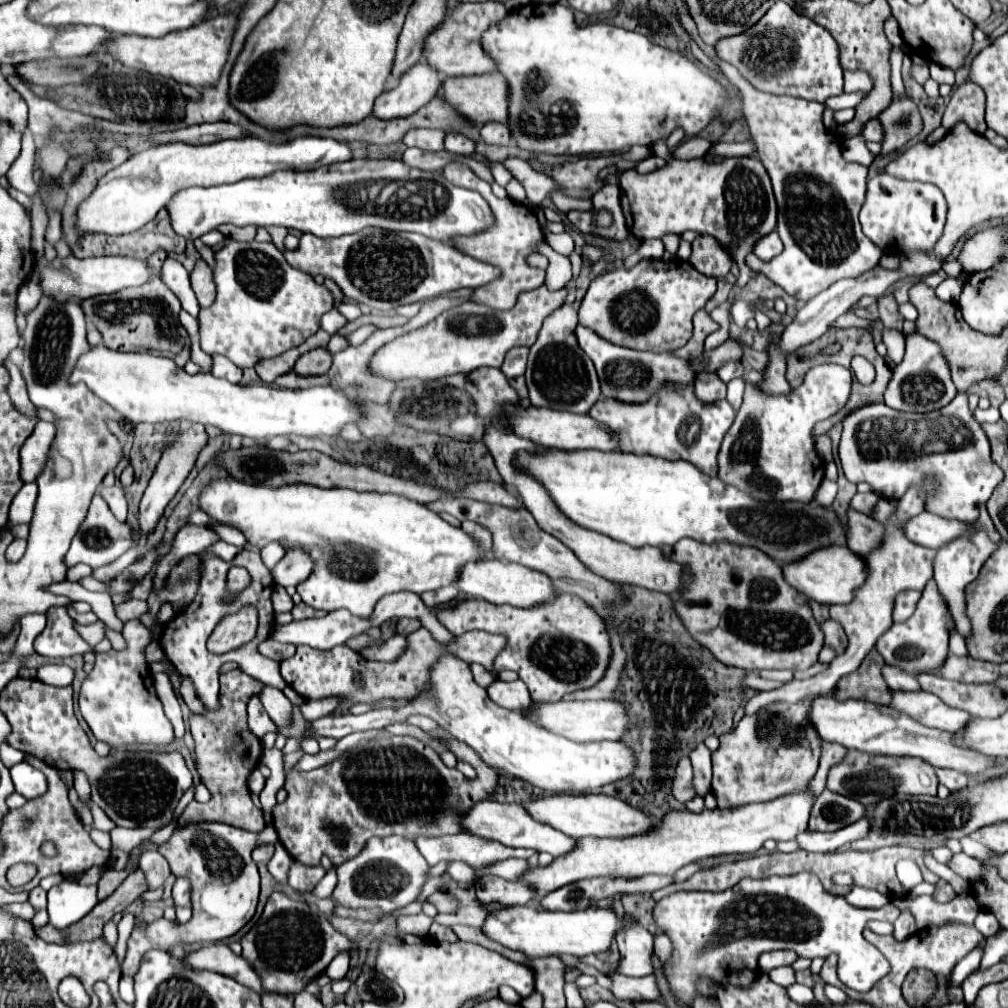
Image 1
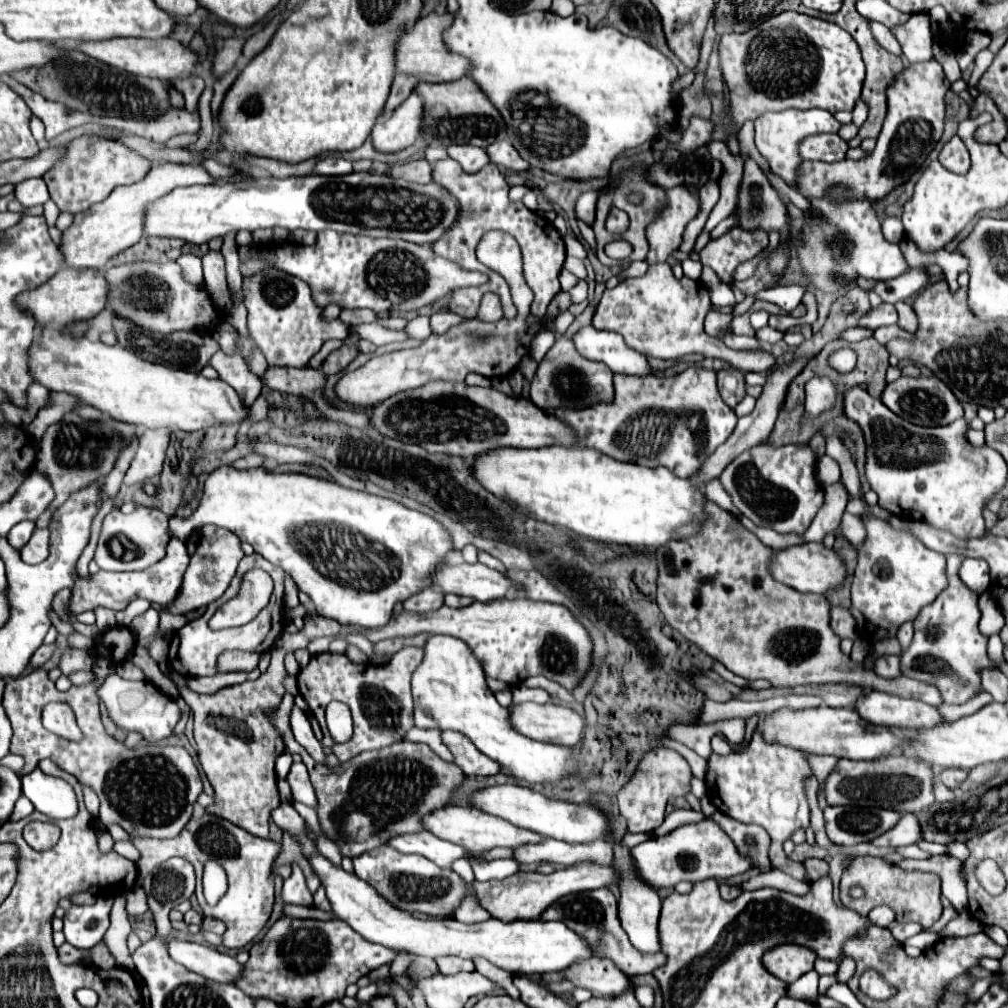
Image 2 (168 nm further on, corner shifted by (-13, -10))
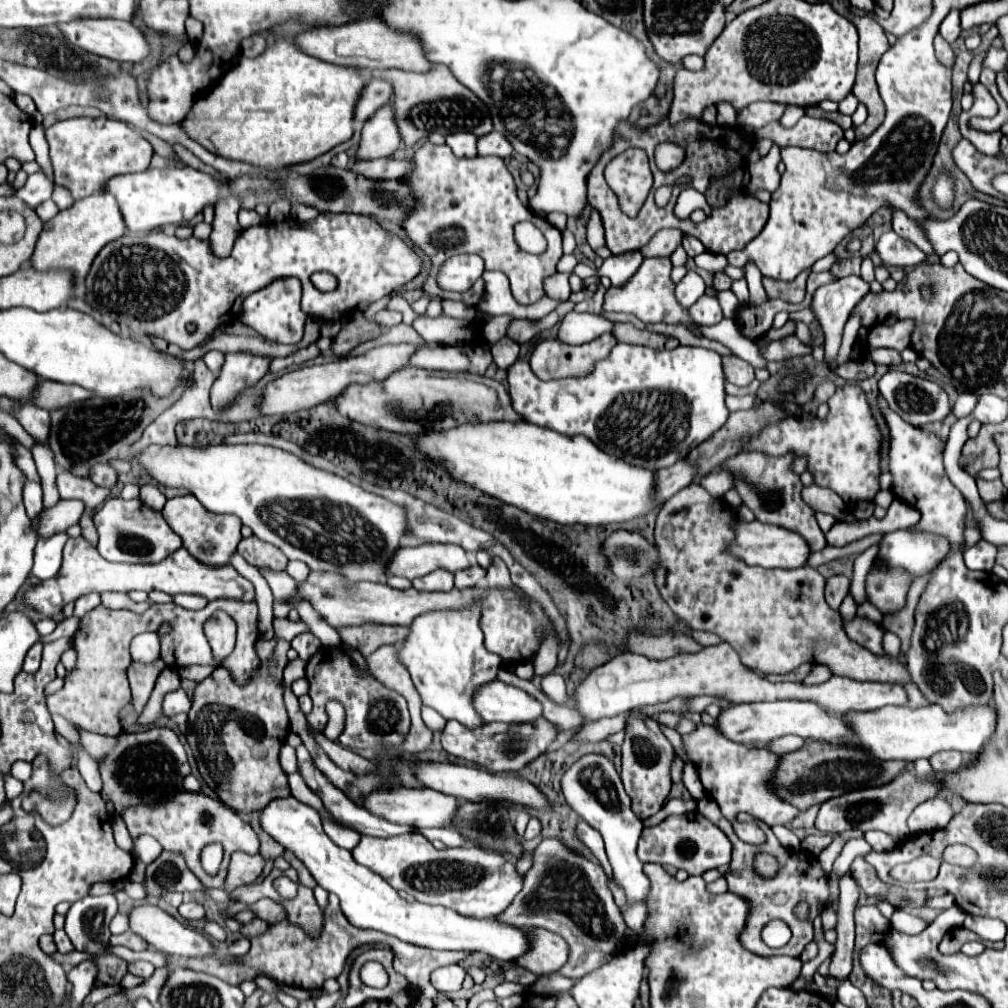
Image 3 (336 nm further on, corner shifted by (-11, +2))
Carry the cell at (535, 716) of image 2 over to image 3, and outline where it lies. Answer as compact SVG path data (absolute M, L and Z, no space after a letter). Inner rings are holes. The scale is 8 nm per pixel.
M495 679L483 685L483 689L475 691L475 711L487 723L533 723L537 717L541 717L543 707L523 689Z

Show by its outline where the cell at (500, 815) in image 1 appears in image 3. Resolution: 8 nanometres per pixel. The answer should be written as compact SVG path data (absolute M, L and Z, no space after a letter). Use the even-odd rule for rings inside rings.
M395 787L395 789L375 789L371 797L367 797L367 805L361 805L369 813L375 813L377 817L387 817L387 821L395 821L399 825L411 825L415 829L421 827L451 827L457 811L457 799L451 795L443 795L433 789L407 789L407 787Z

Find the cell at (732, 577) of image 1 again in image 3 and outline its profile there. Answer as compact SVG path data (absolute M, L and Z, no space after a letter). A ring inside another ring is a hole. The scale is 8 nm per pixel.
M691 483L687 489L681 489L679 493L675 493L675 497L671 497L669 501L663 503L663 507L661 507L659 515L657 515L657 527L655 527L655 545L659 547L659 559L661 559L659 569L655 571L655 585L657 585L659 593L661 593L661 597L667 601L667 605L673 609L673 613L675 613L677 617L685 619L685 621L691 625L693 631L695 631L695 629L711 631L711 633L717 633L717 635L721 637L721 641L727 641L727 643L735 645L735 649L739 649L739 653L741 653L743 663L745 663L747 667L751 667L751 669L761 671L761 673L779 673L779 675L783 675L783 673L789 673L789 671L797 669L801 663L825 663L825 665L833 671L833 675L845 675L845 677L855 679L855 681L887 681L887 683L905 683L905 681L911 681L907 669L905 669L897 659L887 659L887 657L883 657L883 655L869 653L869 649L863 649L859 643L851 641L851 639L845 635L839 611L831 609L831 607L825 603L825 597L823 597L825 577L823 577L817 569L813 569L813 567L809 567L809 565L805 565L803 569L785 569L785 571L783 571L783 569L763 569L763 567L751 567L751 565L747 565L747 563L735 559L733 555L729 555L729 553L727 553L727 545L729 545L729 543L733 541L733 537L735 537L735 533L733 533L733 529L731 529L731 521L735 521L735 511L733 511L733 507L727 505L725 501L713 499L713 497L711 497L701 485L697 485L697 483Z

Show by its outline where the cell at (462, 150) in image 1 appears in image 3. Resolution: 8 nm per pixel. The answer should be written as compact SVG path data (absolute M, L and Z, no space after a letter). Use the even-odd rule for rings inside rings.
M453 133L447 135L447 145L457 157L475 157L477 155L477 137L473 133Z

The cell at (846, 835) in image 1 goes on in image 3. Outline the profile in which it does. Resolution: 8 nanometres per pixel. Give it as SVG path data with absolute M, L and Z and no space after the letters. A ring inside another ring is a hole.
M933 797L909 815L909 829L911 833L927 833L927 831L937 831L943 829L953 817L953 805L943 799L943 797Z

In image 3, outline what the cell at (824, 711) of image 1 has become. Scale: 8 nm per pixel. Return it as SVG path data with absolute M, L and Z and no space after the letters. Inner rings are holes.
M763 701L763 703L741 703L721 709L717 717L717 729L723 737L735 743L749 741L773 741L783 735L799 735L803 739L823 739L833 741L839 737L851 737L843 717L829 715L821 705L811 701Z

